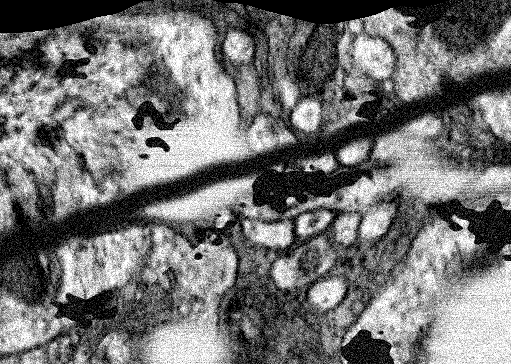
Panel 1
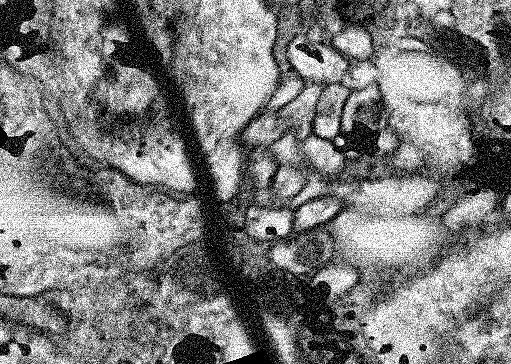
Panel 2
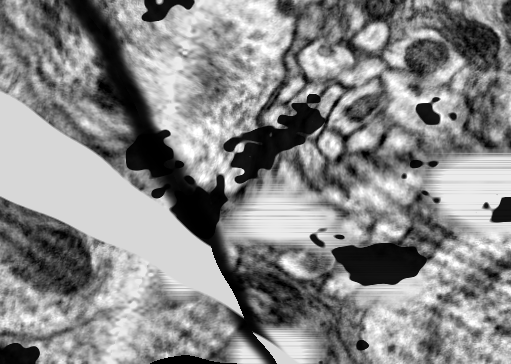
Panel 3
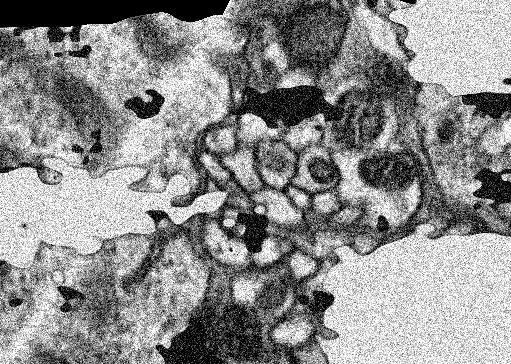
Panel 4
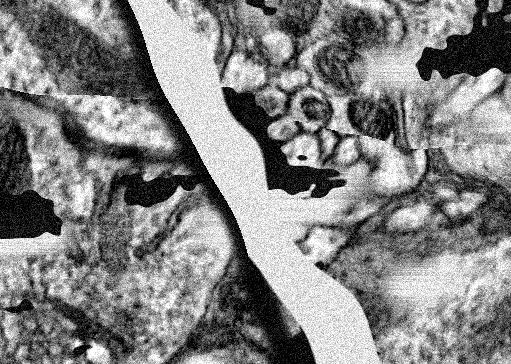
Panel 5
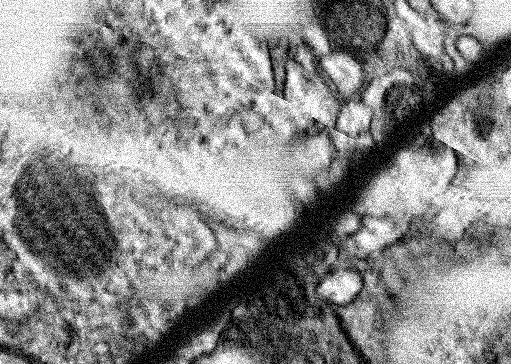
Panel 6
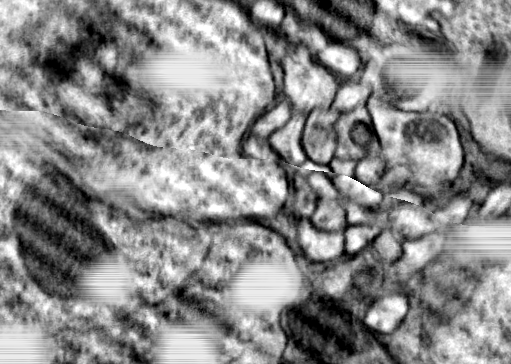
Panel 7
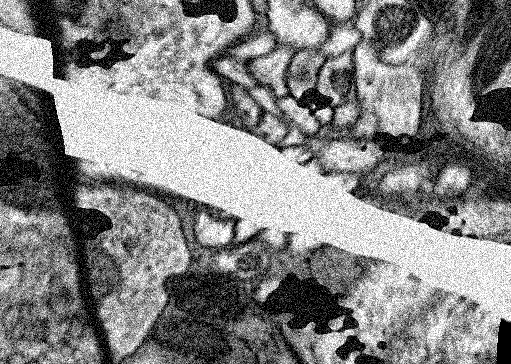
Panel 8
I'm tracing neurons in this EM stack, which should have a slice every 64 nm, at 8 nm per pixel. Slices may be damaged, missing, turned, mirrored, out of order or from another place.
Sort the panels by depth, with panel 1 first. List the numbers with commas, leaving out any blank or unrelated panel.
1, 3, 2, 8, 7, 6, 4, 5

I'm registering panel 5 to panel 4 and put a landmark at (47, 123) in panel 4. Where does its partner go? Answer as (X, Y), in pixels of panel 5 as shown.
(27, 66)

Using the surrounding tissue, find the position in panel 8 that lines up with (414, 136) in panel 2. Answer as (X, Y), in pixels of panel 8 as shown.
(377, 102)

